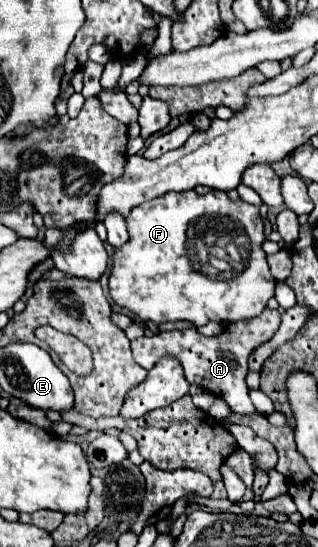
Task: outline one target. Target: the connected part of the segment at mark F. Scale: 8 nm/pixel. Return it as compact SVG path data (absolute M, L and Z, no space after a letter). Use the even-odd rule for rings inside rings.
M210 190L208 194L166 192L154 200L148 200L132 208L126 218L130 240L122 250L114 250L114 268L108 280L112 300L138 320L152 320L154 324L188 320L196 328L208 322L238 322L258 316L268 300L274 296L276 280L270 274L266 252L262 250L264 220L258 208L242 200L230 200L222 190ZM226 216L238 222L248 236L252 252L244 252L244 270L220 272L210 264L200 264L194 256L194 248L188 248L188 226L202 218Z

